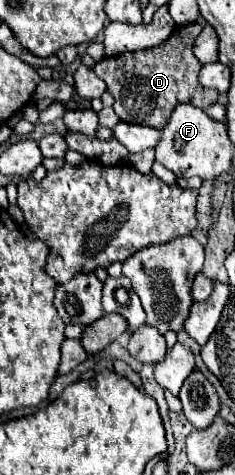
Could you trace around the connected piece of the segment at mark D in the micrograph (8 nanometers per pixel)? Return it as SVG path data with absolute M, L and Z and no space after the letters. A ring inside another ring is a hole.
M199 23L175 27L171 37L159 47L107 57L93 67L97 77L105 81L107 91L113 95L115 99L113 109L121 121L163 129L175 105L191 103L199 109L205 109L217 101L219 93L215 89L201 87L201 83L197 81L201 63L193 55L191 47L199 33L201 33Z

